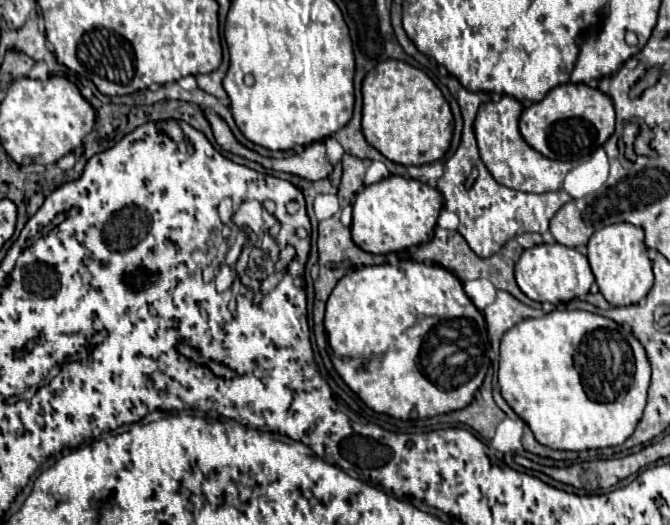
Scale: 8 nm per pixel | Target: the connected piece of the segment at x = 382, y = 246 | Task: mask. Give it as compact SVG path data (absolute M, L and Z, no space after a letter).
M389 175L383 181L365 185L357 195L353 203L353 221L351 221L351 235L359 249L367 253L391 253L391 251L403 251L411 245L427 243L431 241L431 235L435 231L435 223L439 217L439 211L443 207L441 193L421 183L419 179L405 179L401 175Z

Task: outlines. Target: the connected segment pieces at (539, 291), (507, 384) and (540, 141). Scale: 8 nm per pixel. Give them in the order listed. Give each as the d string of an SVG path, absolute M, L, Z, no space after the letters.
M541 243L533 249L523 251L519 263L515 265L515 279L519 289L533 301L549 301L553 305L567 303L573 299L585 299L595 277L591 273L589 261L577 249L565 247L561 243Z
M551 311L551 313L537 317L537 319L523 319L515 327L511 327L511 331L507 331L507 335L503 335L497 379L499 379L499 389L501 389L503 399L529 425L529 429L533 431L535 439L541 445L547 445L551 449L585 451L585 449L601 449L601 447L621 445L625 439L631 437L631 433L635 431L635 425L639 423L643 409L645 409L647 389L649 389L649 379L651 379L651 367L649 367L649 361L647 361L647 355L645 355L641 343L633 337L631 331L625 331L617 323L607 321L605 317L589 313L589 311Z
M563 83L543 101L523 109L519 119L523 139L541 155L557 161L581 161L599 149L615 131L615 109L609 95L583 83Z

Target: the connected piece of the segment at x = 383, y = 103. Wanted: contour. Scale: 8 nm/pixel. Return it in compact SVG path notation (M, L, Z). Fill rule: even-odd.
M389 59L375 65L363 79L363 135L389 161L399 165L429 165L449 149L453 113L439 87L417 67Z

